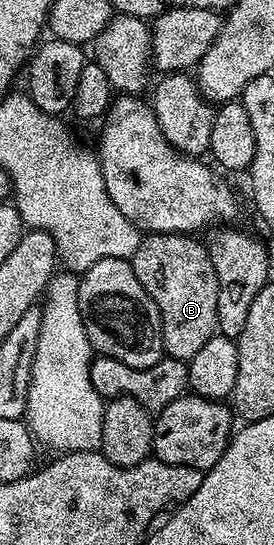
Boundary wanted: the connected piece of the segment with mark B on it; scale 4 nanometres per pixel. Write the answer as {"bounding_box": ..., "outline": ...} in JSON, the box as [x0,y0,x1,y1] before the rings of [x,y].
{"bounding_box":[131,232,219,362],"outline":[[[150,232],[142,235],[131,259],[135,278],[151,294],[161,315],[165,356],[188,362],[212,336],[218,335],[219,282],[211,266],[208,247],[192,235]]]}

